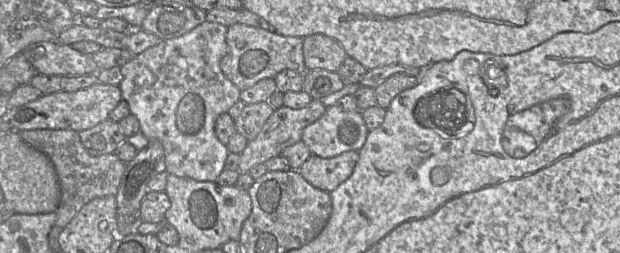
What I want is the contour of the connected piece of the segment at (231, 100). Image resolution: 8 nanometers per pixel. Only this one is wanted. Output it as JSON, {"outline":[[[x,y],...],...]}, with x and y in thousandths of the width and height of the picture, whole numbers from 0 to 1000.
{"outline":[[[331,83],[302,134],[285,150],[261,158],[256,174],[239,190],[195,265],[198,316],[192,332],[192,344],[197,391],[206,407],[210,447],[223,470],[226,486],[227,530],[237,542],[242,557],[256,557],[263,573],[266,601],[268,676],[271,676],[273,688],[281,688],[294,704],[306,704],[315,715],[348,719],[353,692],[363,668],[363,636],[369,609],[369,593],[366,577],[352,549],[347,522],[347,486],[356,451],[366,447],[368,435],[384,395],[387,395],[389,372],[389,360],[361,296],[355,265],[356,237],[368,206],[365,170],[366,115],[368,107],[363,99]]]}

